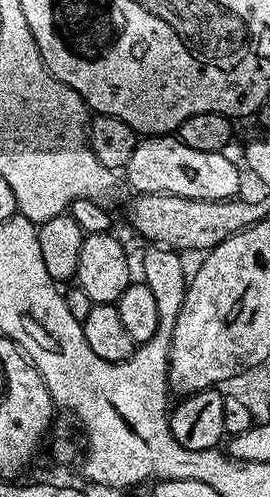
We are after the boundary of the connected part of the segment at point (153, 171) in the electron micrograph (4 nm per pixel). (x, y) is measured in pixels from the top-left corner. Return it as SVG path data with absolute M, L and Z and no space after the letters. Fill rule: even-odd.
M146 136L136 144L136 152L132 152L132 160L128 160L124 171L124 182L131 186L134 194L171 194L184 196L192 200L224 200L233 198L239 193L238 185L242 178L234 167L234 162L222 152L200 152L196 148L188 148L176 136Z

